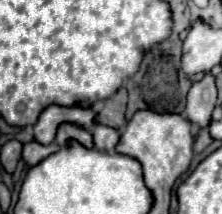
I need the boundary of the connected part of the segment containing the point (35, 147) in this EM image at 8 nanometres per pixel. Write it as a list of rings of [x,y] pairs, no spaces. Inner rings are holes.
[[[29,142],[29,144],[23,146],[23,160],[29,166],[33,166],[33,164],[39,164],[39,160],[47,158],[51,152],[57,152],[57,150],[59,150],[59,144],[55,144],[55,142],[47,144],[47,146],[43,146],[39,142]]]

